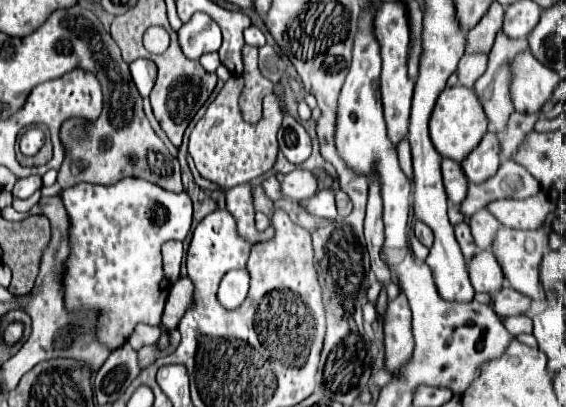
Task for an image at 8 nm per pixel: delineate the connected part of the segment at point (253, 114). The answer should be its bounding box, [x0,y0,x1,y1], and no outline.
[240,44,274,123]

